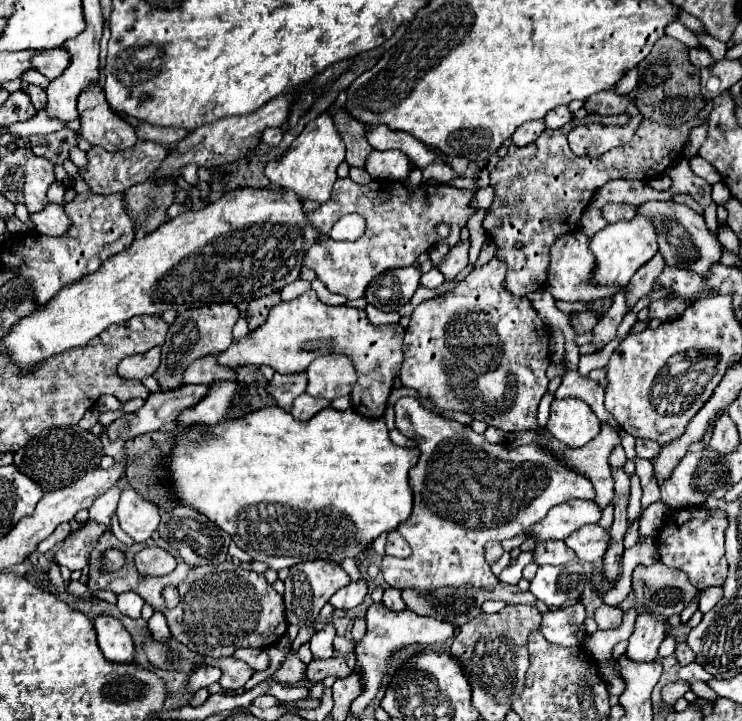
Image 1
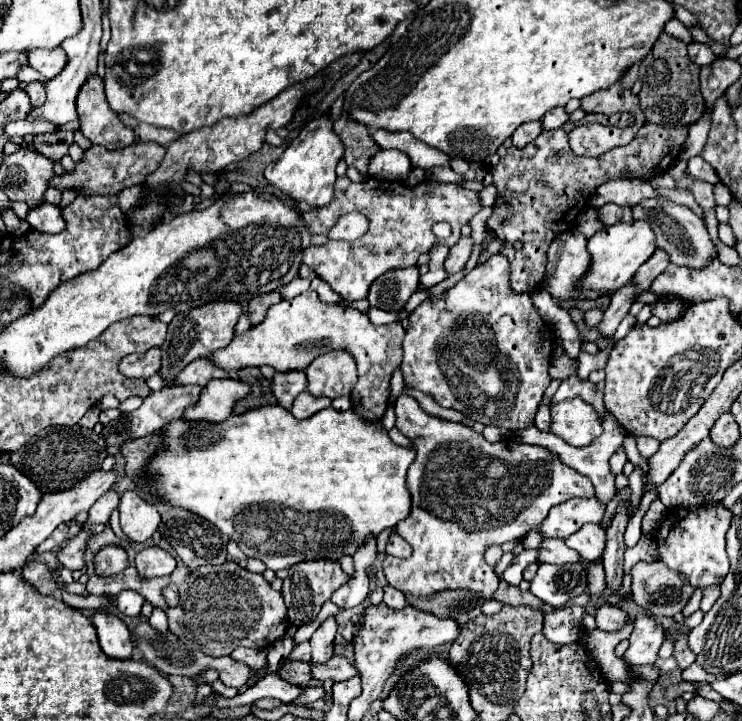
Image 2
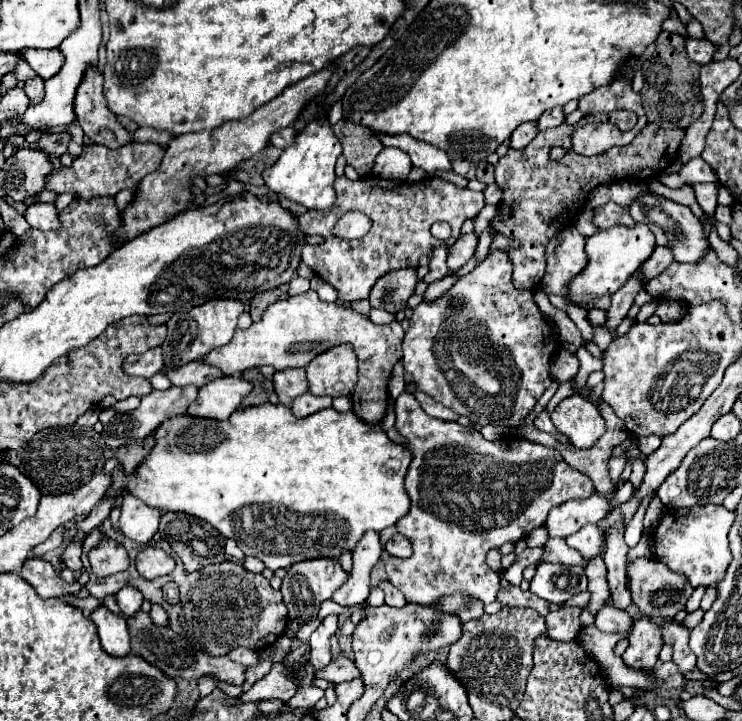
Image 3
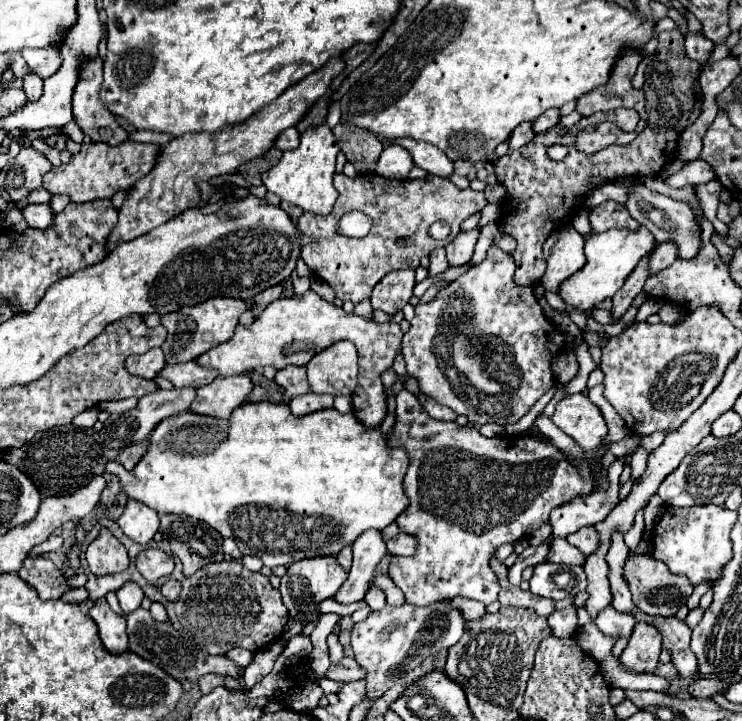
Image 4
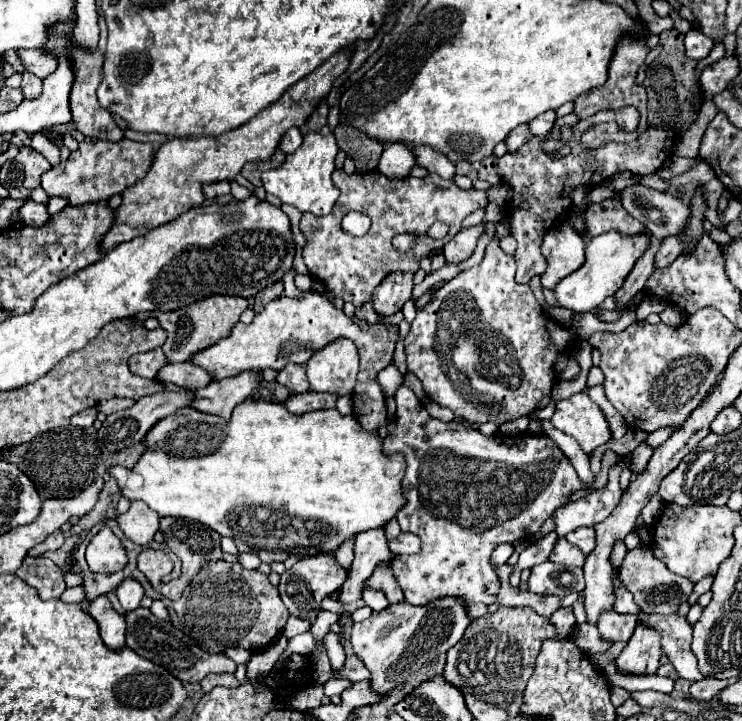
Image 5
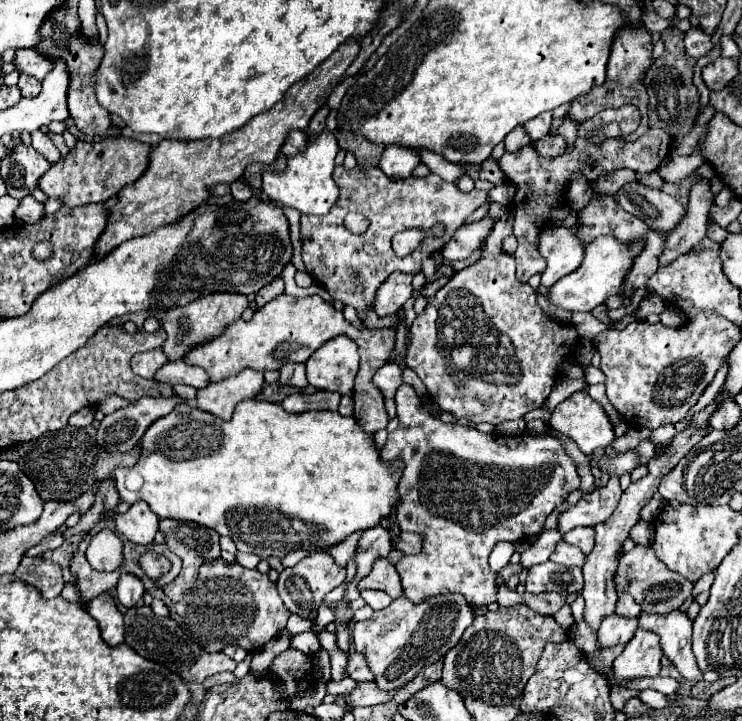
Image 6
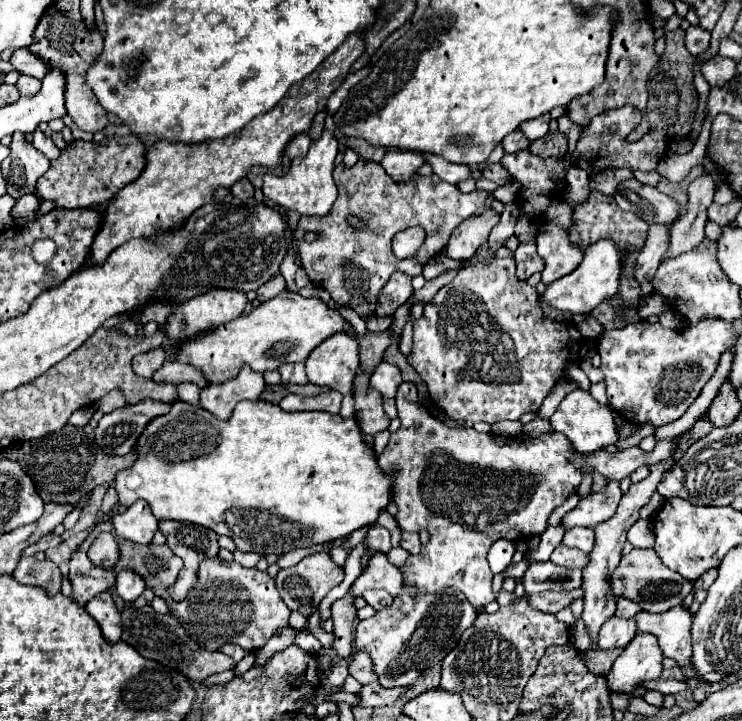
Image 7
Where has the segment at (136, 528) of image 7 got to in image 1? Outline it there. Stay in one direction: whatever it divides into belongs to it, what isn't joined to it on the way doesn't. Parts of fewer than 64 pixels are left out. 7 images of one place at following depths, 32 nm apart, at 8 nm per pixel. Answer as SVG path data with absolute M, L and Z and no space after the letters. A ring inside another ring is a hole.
M124 490L116 508L120 528L134 540L146 542L160 524L158 506L144 500L136 490Z

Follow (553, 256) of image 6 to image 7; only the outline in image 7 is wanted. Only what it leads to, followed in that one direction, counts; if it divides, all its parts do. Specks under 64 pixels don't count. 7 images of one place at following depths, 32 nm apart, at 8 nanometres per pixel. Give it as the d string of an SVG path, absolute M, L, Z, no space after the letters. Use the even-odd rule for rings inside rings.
M554 224L542 226L536 236L536 246L538 256L546 264L542 270L544 284L552 284L554 280L570 274L582 262L582 252L570 244L566 228L558 228Z

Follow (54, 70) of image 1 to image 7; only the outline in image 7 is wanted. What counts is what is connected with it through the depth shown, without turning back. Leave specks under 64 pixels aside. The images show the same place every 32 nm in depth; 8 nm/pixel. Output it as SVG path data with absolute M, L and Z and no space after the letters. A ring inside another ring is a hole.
M26 48L24 50L14 50L14 54L10 58L10 64L20 74L30 74L38 80L42 80L48 74L48 66L42 60L38 60L34 54L30 54Z

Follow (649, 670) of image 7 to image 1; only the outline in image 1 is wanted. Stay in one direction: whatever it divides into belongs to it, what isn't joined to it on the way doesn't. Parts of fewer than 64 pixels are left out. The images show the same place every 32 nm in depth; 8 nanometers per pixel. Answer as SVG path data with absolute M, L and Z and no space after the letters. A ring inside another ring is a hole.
M644 612L638 614L634 632L630 636L630 646L626 650L626 658L632 662L654 662L658 658L658 646L666 638L664 622L656 616Z

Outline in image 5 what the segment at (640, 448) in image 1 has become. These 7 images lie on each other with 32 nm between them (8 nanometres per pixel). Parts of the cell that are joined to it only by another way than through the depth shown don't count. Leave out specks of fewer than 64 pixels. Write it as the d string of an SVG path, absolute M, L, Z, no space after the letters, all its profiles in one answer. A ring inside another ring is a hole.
M676 426L676 428L658 428L656 432L652 432L652 434L648 434L648 438L646 438L646 442L650 444L650 446L654 446L654 448L658 448L660 444L664 444L676 430L678 430L680 426Z

